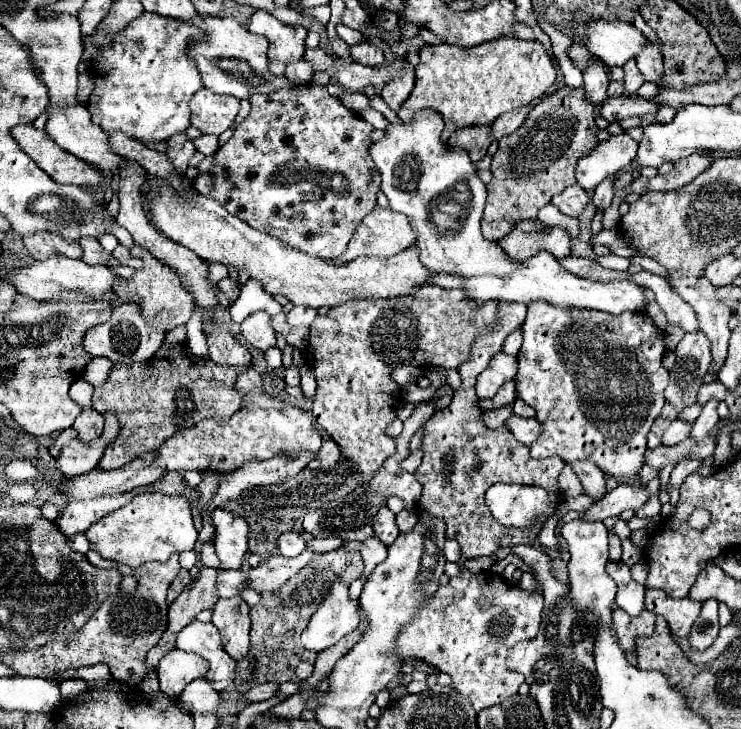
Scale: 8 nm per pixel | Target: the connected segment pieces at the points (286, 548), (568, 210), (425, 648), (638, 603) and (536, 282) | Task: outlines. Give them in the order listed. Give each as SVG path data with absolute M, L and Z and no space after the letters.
M291 532L283 534L277 544L279 544L279 554L287 558L293 558L305 550L305 540L299 534L291 534Z
M577 184L565 188L561 194L553 196L553 200L551 200L551 204L555 204L567 216L579 216L587 202L589 202L589 194L583 188L579 188Z
M469 570L461 576L449 580L447 586L439 586L437 592L427 598L425 606L419 608L417 616L405 628L401 628L397 636L397 654L401 658L419 658L441 672L451 676L452 687L467 696L477 712L491 708L505 698L517 694L519 686L525 682L523 674L515 674L507 670L505 656L511 646L521 640L531 640L537 636L543 618L543 596L539 592L523 590L521 586L513 586L503 576L493 572L471 574Z
M609 562L607 572L617 582L617 606L623 608L629 616L639 616L645 610L645 586L631 580L629 568L623 562Z
M417 112L411 122L389 124L385 136L371 144L371 158L381 172L381 190L389 198L389 208L403 212L417 230L421 262L441 274L465 278L465 294L477 304L487 300L525 302L545 300L553 306L603 310L613 316L621 312L645 312L645 286L633 280L591 282L569 274L549 252L539 252L525 262L513 262L495 244L483 238L479 222L485 206L485 184L477 176L475 164L463 148L449 148L441 140L443 120L437 112Z

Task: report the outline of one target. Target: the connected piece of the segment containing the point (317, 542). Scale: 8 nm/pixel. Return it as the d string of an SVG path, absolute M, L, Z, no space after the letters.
M315 538L315 540L307 542L307 548L313 550L313 552L317 552L317 554L325 554L329 550L339 548L341 544L343 544L341 538Z

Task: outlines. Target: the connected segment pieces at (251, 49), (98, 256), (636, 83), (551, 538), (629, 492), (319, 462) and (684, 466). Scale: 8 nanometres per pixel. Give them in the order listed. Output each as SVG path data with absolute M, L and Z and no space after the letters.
M195 14L189 22L197 24L205 34L207 40L191 42L189 56L195 60L203 86L217 94L229 94L239 100L253 96L255 92L277 92L277 90L293 90L299 86L297 82L289 80L287 76L273 76L267 66L267 40L265 36L251 34L243 28L235 18L217 18L217 16L201 16Z
M85 236L85 240L79 240L81 248L83 248L83 256L81 260L87 264L105 264L105 266L119 266L119 262L103 250L103 246L99 244L99 240L93 240L89 236Z
M631 58L631 60L627 60L627 62L623 64L623 72L625 72L625 78L623 78L625 90L627 90L629 94L635 94L635 92L637 92L637 88L639 88L645 80L643 80L641 72L637 70L637 64L635 64L635 60L633 60L633 58Z
M555 514L555 516L551 516L547 522L545 522L545 526L543 526L543 530L541 530L541 534L539 534L539 542L541 542L541 546L547 546L547 548L555 548L555 526L559 526L559 522L563 520L563 514Z
M617 486L611 490L599 504L593 504L589 510L581 512L581 520L593 520L603 522L609 516L619 516L623 510L631 508L637 510L647 502L647 488L625 488Z
M325 440L317 457L313 459L308 465L312 470L320 470L326 467L335 466L339 462L339 448L333 440Z
M683 460L683 462L679 462L679 464L673 468L673 472L671 472L669 488L671 488L671 486L679 488L679 486L683 484L683 480L685 480L691 472L695 472L699 466L701 466L699 460Z

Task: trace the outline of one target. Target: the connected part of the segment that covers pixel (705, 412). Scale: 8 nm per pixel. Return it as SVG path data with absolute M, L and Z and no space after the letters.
M709 400L709 402L703 406L699 418L693 422L691 436L697 438L697 440L701 440L717 422L719 422L719 416L717 416L717 400Z

